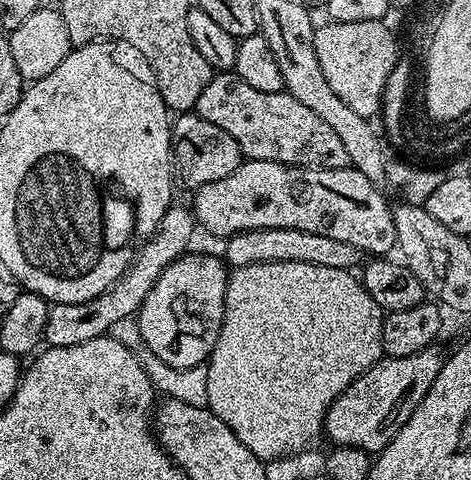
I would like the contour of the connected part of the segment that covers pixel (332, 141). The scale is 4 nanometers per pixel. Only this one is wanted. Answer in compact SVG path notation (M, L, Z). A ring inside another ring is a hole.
M232 70L218 71L203 86L203 94L199 94L199 102L195 109L196 115L203 117L219 130L227 130L231 138L239 142L239 150L242 157L250 160L266 160L267 162L279 162L280 164L296 164L298 168L347 168L350 167L347 158L347 150L343 150L343 142L335 135L335 130L311 110L311 106L303 106L299 98L295 98L290 92L264 92L255 90L255 86L247 86L243 78L239 78Z

